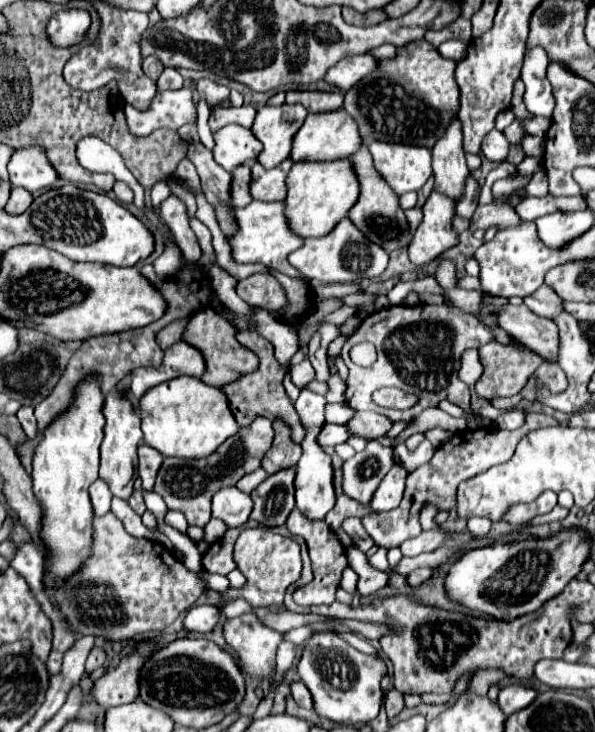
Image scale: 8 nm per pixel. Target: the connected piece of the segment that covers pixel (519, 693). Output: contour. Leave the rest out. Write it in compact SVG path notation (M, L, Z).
M511 683L499 691L497 705L505 715L511 715L511 713L521 711L523 707L531 705L535 697L537 697L537 691L533 687L521 685L521 683Z

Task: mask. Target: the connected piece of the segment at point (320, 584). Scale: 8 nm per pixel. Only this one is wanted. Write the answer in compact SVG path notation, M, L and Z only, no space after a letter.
M297 509L291 511L291 515L287 519L287 529L293 535L301 535L305 539L305 543L309 547L309 557L311 557L311 563L313 563L313 581L309 585L299 587L293 593L295 603L299 603L299 605L331 605L335 601L337 587L341 585L343 569L349 567L349 559L345 555L343 545L339 543L337 535L333 533L333 529L325 521L309 521Z

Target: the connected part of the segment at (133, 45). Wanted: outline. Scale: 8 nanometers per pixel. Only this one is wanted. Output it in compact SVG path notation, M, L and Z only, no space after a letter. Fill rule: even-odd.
M93 1L93 5L97 7L101 17L101 31L93 45L83 47L67 61L67 69L65 69L67 83L73 89L93 91L101 87L101 81L117 81L119 95L124 102L133 105L137 111L147 111L157 93L155 81L151 81L141 71L141 35L147 29L147 13L121 11L109 7L107 3L97 3L97 1Z

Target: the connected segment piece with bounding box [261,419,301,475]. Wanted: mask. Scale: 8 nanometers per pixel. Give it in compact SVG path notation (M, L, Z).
M275 419L273 421L273 429L275 429L275 439L273 439L273 445L271 449L267 451L261 467L271 475L271 473L277 473L285 467L295 467L295 463L299 461L301 457L301 445L297 445L293 439L291 439L291 427L289 423L281 421L281 419Z

